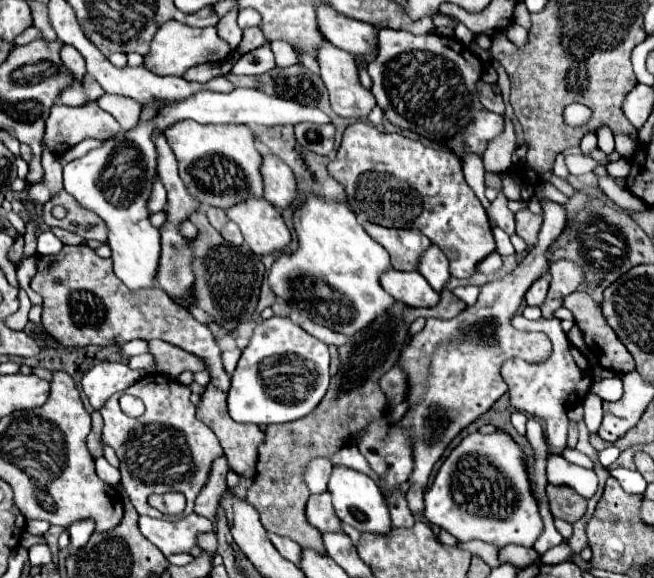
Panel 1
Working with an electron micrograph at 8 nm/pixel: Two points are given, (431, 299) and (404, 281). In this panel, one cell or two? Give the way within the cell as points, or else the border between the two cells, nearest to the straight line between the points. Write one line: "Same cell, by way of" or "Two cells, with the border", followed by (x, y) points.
Same cell, by way of (429, 293)

